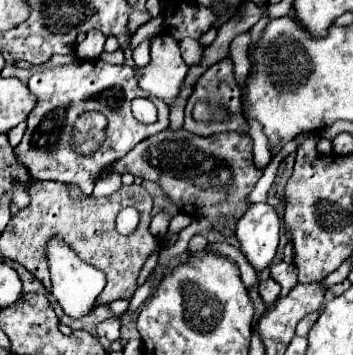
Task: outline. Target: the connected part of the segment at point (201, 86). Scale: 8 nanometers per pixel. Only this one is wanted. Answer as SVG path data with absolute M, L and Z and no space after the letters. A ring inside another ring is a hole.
M219 60L217 64L213 64L205 74L199 76L199 80L194 87L194 90L187 101L185 107L184 125L183 128L193 134L208 137L211 134L217 134L217 132L227 132L227 130L233 130L233 132L240 132L242 134L248 134L249 124L244 118L241 110L241 90L235 82L235 74L233 74L233 62L231 60ZM199 100L211 100L211 102L221 102L227 104L227 110L229 110L230 118L229 122L219 122L219 124L206 124L204 122L197 122L192 116L192 110L196 102Z

